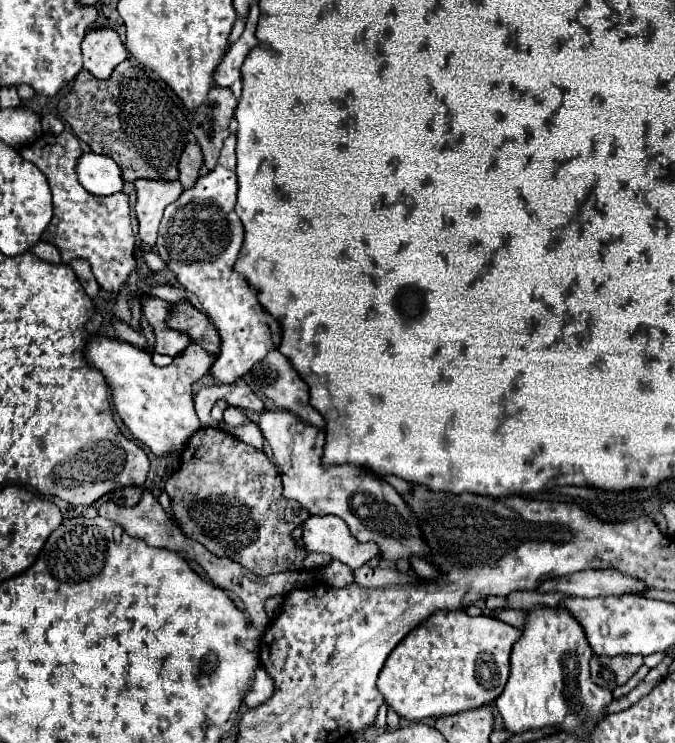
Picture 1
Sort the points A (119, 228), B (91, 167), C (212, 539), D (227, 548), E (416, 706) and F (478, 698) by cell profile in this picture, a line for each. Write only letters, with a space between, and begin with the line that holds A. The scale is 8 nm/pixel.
A
B
C D
E F

